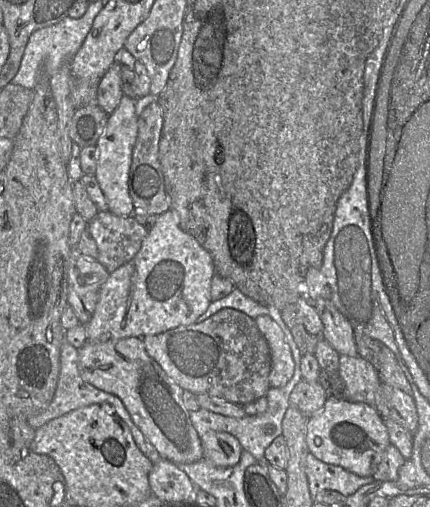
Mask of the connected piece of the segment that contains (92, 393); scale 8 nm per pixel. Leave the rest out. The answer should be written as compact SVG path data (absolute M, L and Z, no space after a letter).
M63 342L61 346L61 352L60 352L60 370L59 370L59 378L57 381L57 387L54 393L54 396L50 402L50 404L47 406L45 410L40 412L39 414L31 417L29 419L30 426L33 427L33 429L37 429L47 423L48 421L55 419L57 417L60 417L64 414L67 414L73 410L76 410L78 408L82 408L85 406L89 406L92 404L103 404L107 403L110 404L114 410L115 413L126 423L128 426L133 439L137 445L137 447L140 449L140 451L154 464L157 463L161 457L156 448L144 437L142 432L138 429L138 427L134 424L134 422L131 419L130 414L124 407L122 401L115 395L104 392L100 389L97 389L93 385L85 382L78 370L78 349L73 347L67 342Z

